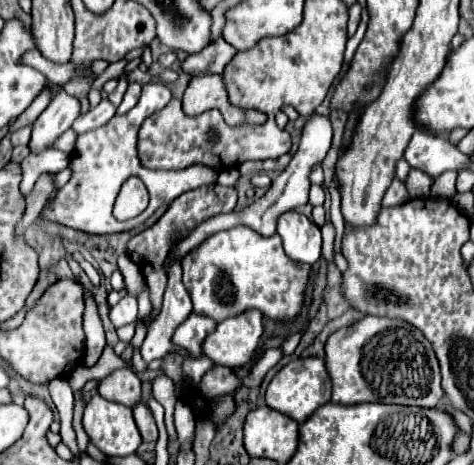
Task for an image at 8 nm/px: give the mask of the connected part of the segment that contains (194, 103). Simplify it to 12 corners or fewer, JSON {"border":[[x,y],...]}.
{"border":[[220,75],[190,79],[182,111],[188,117],[218,107],[228,125],[262,123],[226,99]]}

